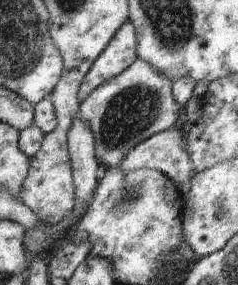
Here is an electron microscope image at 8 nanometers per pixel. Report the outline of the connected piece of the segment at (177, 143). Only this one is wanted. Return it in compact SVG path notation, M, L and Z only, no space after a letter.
M172 127L155 133L124 157L119 170L150 168L162 171L174 183L188 183L192 179L192 163L186 151L186 137Z

